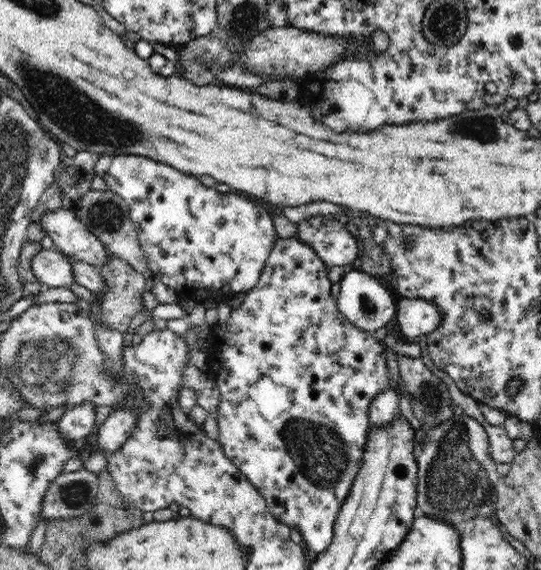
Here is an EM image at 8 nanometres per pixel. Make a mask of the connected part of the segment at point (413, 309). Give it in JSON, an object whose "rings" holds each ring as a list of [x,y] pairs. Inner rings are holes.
{"rings":[[[397,296],[397,324],[404,339],[431,334],[441,322],[443,313],[435,303],[425,299]]]}

